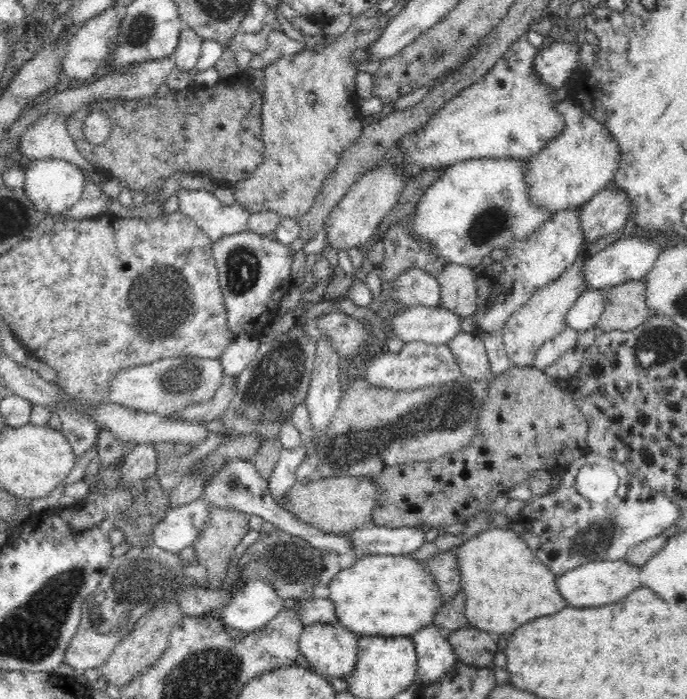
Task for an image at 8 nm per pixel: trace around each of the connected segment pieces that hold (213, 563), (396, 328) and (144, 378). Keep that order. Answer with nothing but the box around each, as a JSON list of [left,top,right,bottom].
[[193,506,250,587],[387,305,462,344],[108,357,225,416]]

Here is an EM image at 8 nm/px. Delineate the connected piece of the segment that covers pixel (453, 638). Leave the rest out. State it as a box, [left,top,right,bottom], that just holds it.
[448,625,498,669]

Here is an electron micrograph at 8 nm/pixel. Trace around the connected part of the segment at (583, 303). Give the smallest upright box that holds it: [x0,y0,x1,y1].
[566,290,607,332]

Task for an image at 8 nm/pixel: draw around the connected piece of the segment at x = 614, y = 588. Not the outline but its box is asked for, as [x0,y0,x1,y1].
[556,558,640,608]

